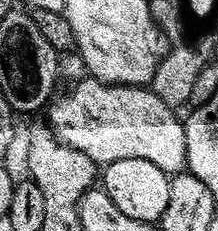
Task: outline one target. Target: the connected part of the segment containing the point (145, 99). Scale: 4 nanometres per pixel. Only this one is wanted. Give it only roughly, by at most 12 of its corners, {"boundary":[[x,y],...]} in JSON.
{"boundary":[[85,78],[50,130],[90,161],[188,166],[184,123],[147,86]]}

